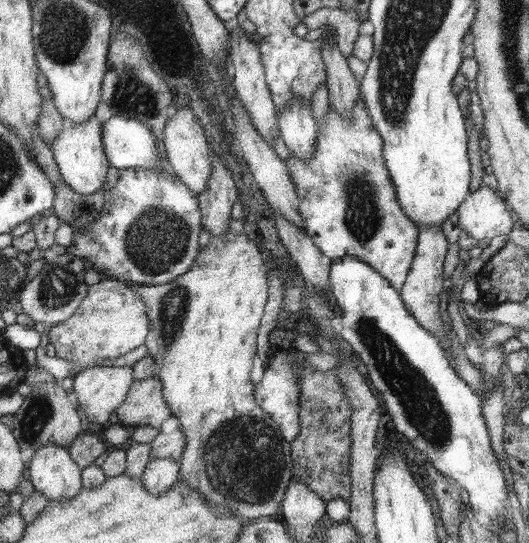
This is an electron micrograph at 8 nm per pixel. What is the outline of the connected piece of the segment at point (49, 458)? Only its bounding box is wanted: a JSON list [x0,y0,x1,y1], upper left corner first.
[26,442,84,502]

